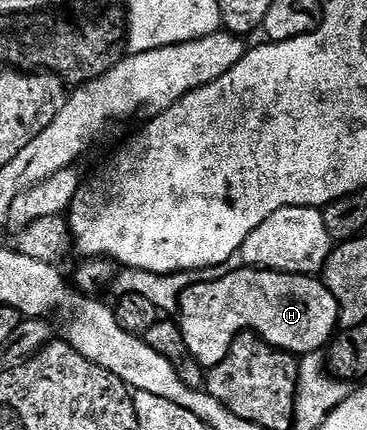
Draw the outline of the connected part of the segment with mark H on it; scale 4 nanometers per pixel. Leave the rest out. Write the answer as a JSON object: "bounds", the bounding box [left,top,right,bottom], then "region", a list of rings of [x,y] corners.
{"bounds":[177,266,340,370],"region":[[[243,266],[240,269],[240,272],[231,272],[228,276],[219,276],[216,280],[207,280],[204,284],[199,284],[199,282],[192,283],[191,287],[185,288],[183,295],[179,297],[177,305],[179,329],[183,331],[185,346],[189,346],[189,354],[193,354],[193,358],[197,358],[197,362],[204,370],[210,370],[213,366],[217,366],[217,362],[221,362],[221,358],[225,358],[225,354],[229,354],[229,346],[233,342],[233,338],[237,338],[239,332],[255,332],[262,340],[272,344],[274,348],[280,348],[282,352],[290,352],[292,354],[317,352],[326,349],[330,345],[337,329],[340,327],[339,307],[337,306],[337,300],[333,298],[333,294],[327,289],[327,285],[323,283],[322,279],[316,278],[314,275],[294,276],[288,272],[260,270],[250,266]]]}

